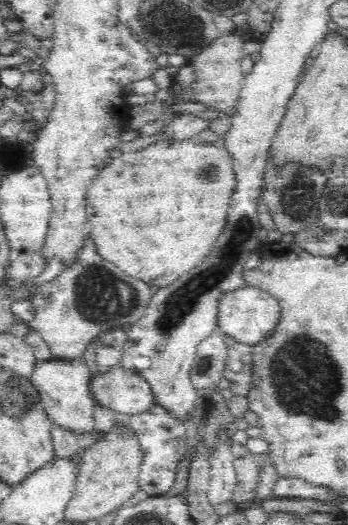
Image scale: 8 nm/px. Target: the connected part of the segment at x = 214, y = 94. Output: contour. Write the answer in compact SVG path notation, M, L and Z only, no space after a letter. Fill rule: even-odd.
M232 31L221 34L198 55L193 58L193 63L201 72L200 95L196 100L213 106L224 117L232 117L235 114L240 92L244 83L244 74L241 70L241 60L245 56L245 34L234 34Z

